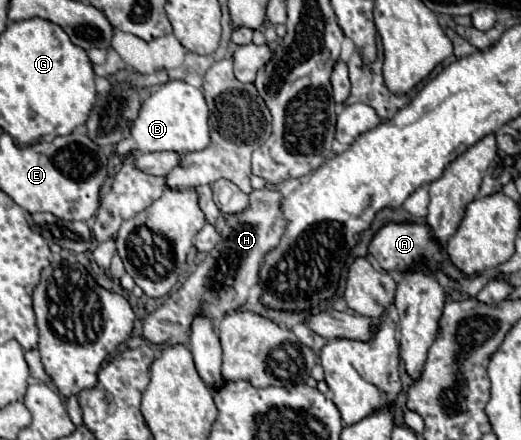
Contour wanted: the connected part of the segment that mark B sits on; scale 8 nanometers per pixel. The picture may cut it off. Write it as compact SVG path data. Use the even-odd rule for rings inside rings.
M168 81L154 89L150 97L142 103L140 115L130 129L130 137L116 145L116 155L124 157L128 151L152 153L152 151L178 151L190 153L200 151L210 143L208 133L208 105L200 89L184 81Z

